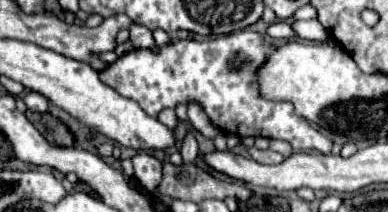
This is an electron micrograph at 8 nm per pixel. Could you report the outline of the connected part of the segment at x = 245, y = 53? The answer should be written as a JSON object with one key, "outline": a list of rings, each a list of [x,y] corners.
{"outline":[[[250,29],[210,41],[174,37],[168,45],[160,45],[158,51],[128,51],[98,75],[102,83],[118,91],[122,97],[134,99],[152,117],[158,117],[162,109],[176,109],[180,103],[198,103],[212,125],[226,135],[282,139],[288,141],[294,151],[318,151],[328,155],[332,151],[332,139],[324,137],[304,117],[296,115],[292,103],[270,101],[260,95],[258,69],[266,63],[272,51],[274,47],[266,37]]]}

